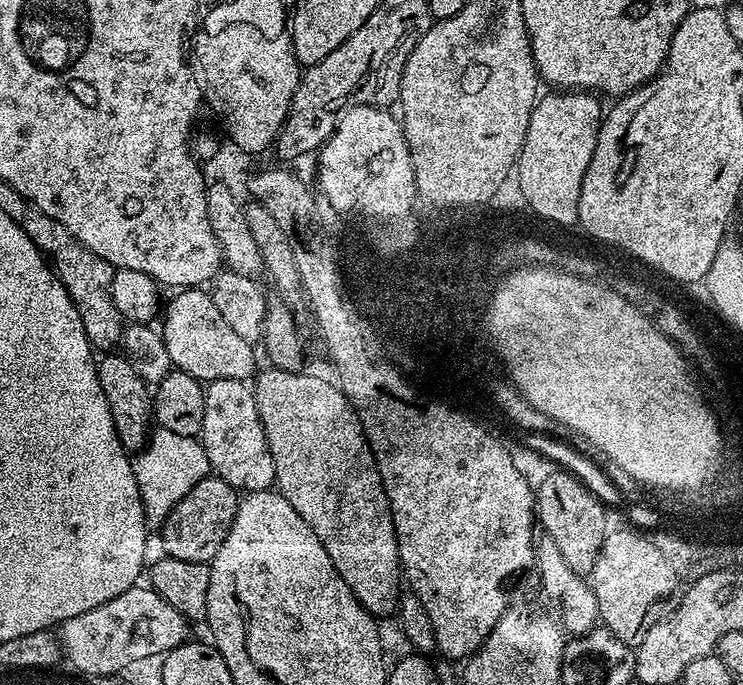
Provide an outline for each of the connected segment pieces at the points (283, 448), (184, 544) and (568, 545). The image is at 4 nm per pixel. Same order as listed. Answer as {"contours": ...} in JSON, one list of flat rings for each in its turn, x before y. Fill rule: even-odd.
{"contours":[[[271,366,265,369,255,377,254,391,266,442,274,458,275,487,284,495,286,502,302,514,306,526,318,534,318,542,326,546,326,554,330,554,334,570,338,570,342,582,350,586,360,605,377,618,391,617,397,611,402,595,402,569,396,531,376,459,352,403,333,381,331,384,320,376,311,376,307,370,287,372,286,369]],[[209,474,205,480,198,482,182,502,170,510,159,529,160,540,164,543,164,556,173,556,182,562,198,562,208,564,218,554,218,546,226,538,230,526,234,522,234,514,238,510,241,497,237,489,232,488,218,475]],[[552,470,535,489,536,515,541,529,554,538,563,560,580,576,587,577,598,562,602,542,610,531,606,505,577,476,567,470]]]}

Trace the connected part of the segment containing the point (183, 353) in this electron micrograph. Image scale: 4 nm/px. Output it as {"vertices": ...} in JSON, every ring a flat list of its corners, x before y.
{"vertices":[[203,287,186,288,175,293,162,312,162,333,169,351,171,367,207,382,234,378,245,382,257,375,253,345,243,340,223,321,209,293]]}

